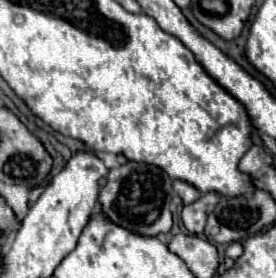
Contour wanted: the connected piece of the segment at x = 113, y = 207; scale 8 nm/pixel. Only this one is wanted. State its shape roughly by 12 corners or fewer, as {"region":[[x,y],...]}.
{"region":[[126,162],[98,194],[104,218],[142,236],[170,232],[166,172]]}

